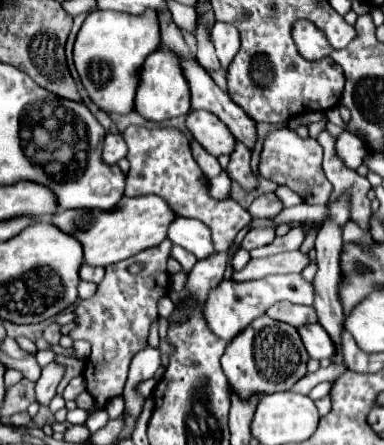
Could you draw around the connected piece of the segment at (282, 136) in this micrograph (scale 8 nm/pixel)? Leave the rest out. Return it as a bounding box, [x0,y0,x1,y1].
[258,126,332,204]

